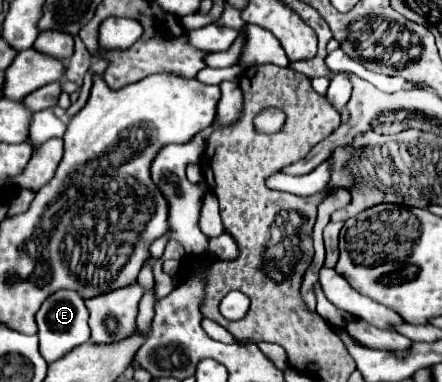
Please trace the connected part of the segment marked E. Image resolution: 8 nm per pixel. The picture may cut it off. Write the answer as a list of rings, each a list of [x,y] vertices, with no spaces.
[[[56,291],[50,295],[40,311],[36,313],[36,323],[38,323],[38,337],[40,337],[40,353],[42,357],[52,363],[66,353],[70,353],[74,347],[86,343],[90,339],[90,327],[88,327],[88,309],[84,305],[84,299],[76,291]]]

